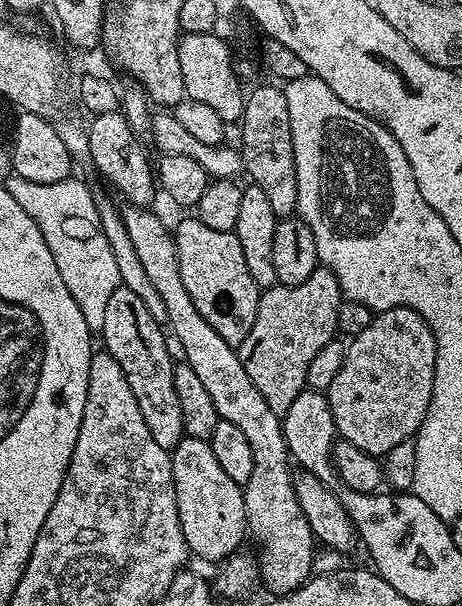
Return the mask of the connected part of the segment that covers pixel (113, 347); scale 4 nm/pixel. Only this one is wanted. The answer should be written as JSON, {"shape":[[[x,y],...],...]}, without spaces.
{"shape":[[[120,284],[117,292],[109,296],[109,304],[105,307],[101,337],[102,349],[121,364],[121,372],[125,372],[129,388],[133,388],[133,396],[137,396],[137,408],[141,408],[141,416],[145,416],[145,428],[149,428],[153,441],[168,452],[174,450],[185,435],[181,403],[177,400],[177,388],[173,388],[176,363],[171,362],[171,354],[167,351],[168,335],[164,327],[153,320],[152,313],[136,293]]]}

